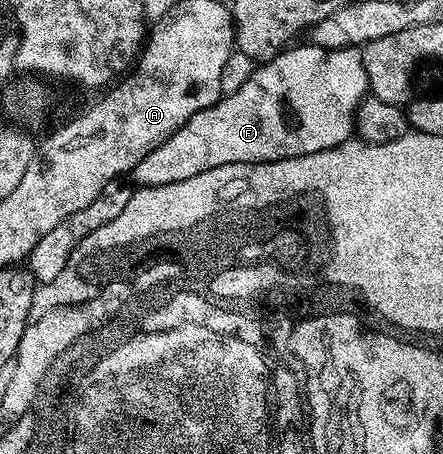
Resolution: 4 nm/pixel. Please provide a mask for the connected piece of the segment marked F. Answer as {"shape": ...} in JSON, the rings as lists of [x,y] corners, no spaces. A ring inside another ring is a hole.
{"shape":[[[314,45],[290,46],[269,62],[254,66],[239,93],[231,93],[212,103],[207,109],[195,113],[163,145],[159,145],[131,172],[137,187],[171,185],[175,181],[187,181],[187,177],[204,175],[207,169],[232,163],[270,163],[280,159],[303,157],[307,153],[319,153],[323,149],[348,143],[355,135],[355,116],[361,103],[367,98],[369,82],[361,51],[357,47],[329,50]]]}

